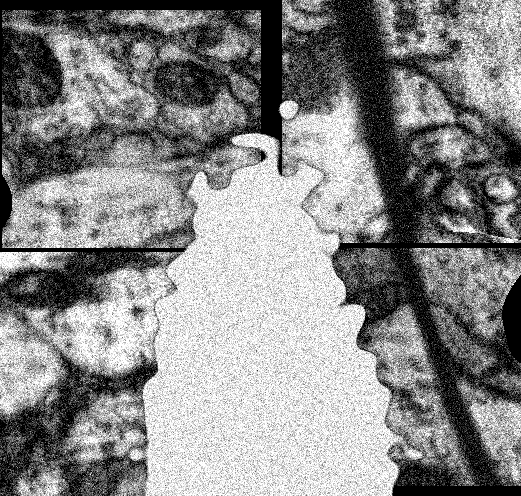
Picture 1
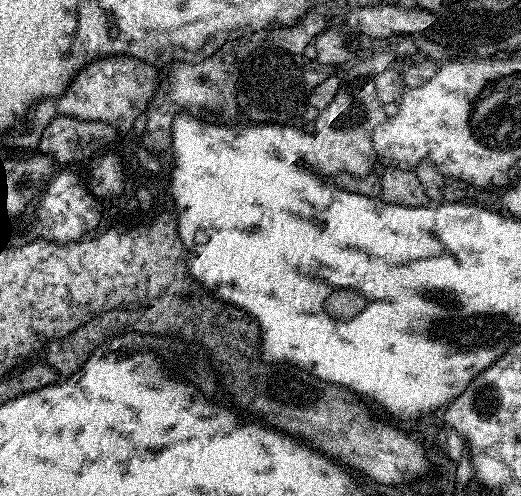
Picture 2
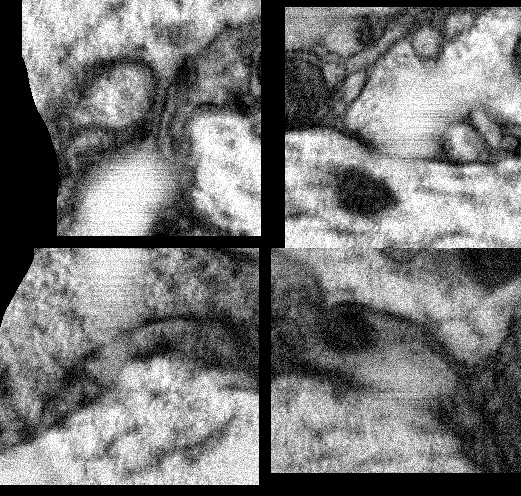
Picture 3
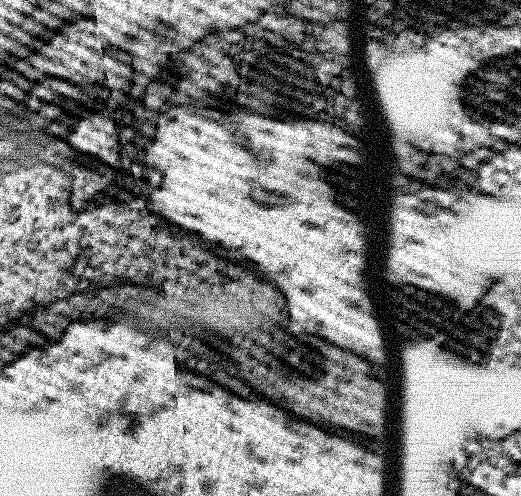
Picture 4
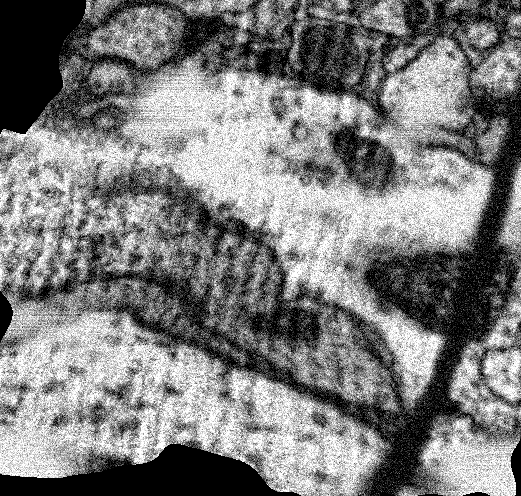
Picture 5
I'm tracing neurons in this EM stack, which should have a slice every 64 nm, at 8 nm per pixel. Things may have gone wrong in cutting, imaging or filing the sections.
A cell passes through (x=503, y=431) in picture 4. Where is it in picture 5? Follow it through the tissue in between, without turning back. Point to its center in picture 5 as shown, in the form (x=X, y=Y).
(x=509, y=373)

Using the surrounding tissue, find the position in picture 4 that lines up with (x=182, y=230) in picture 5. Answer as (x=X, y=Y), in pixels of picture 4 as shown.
(x=182, y=270)

